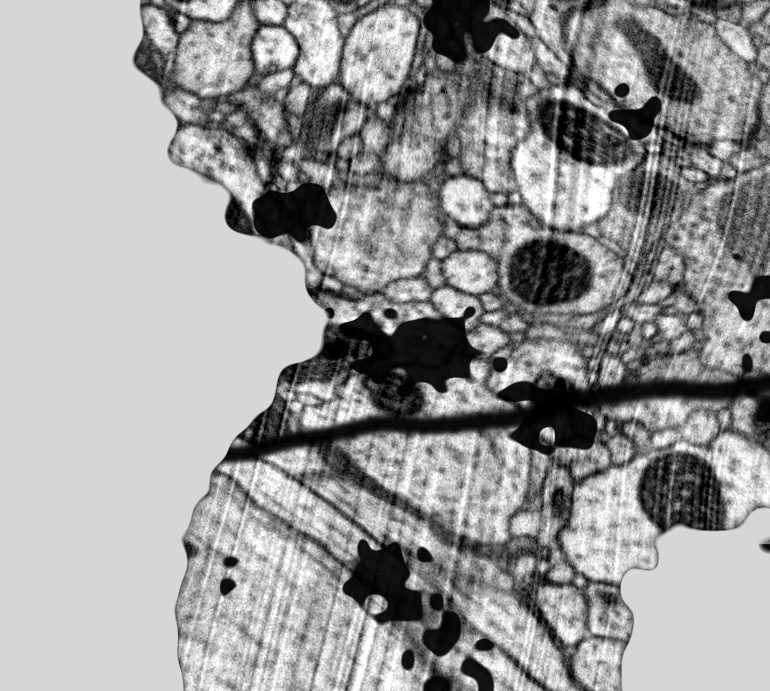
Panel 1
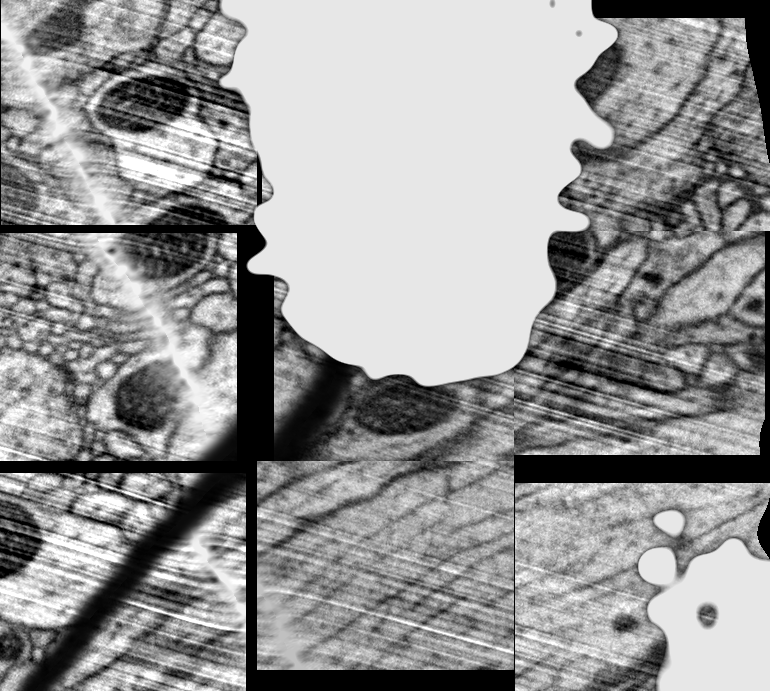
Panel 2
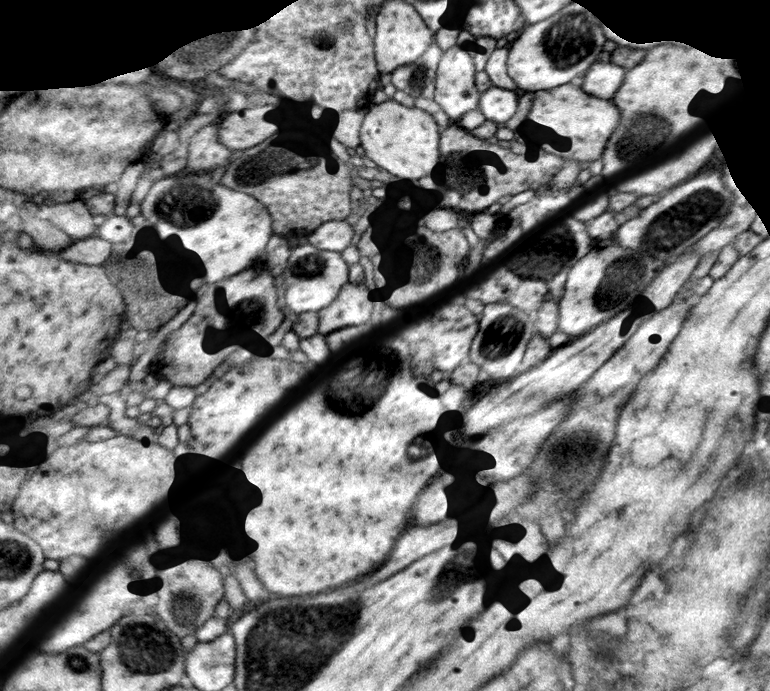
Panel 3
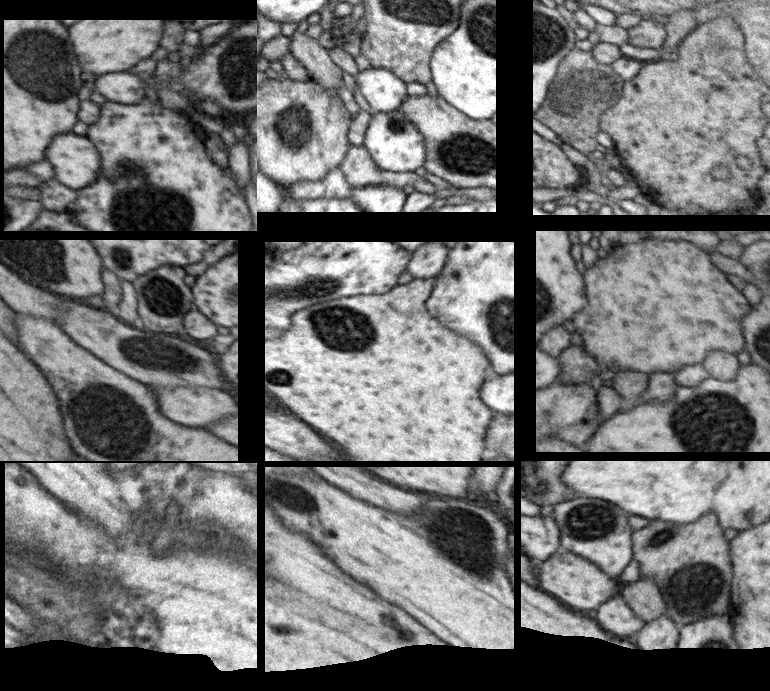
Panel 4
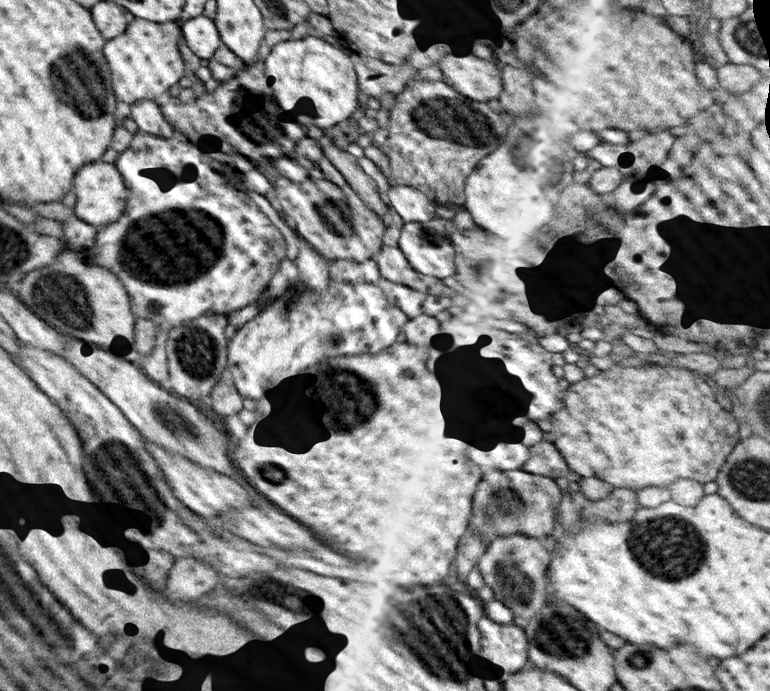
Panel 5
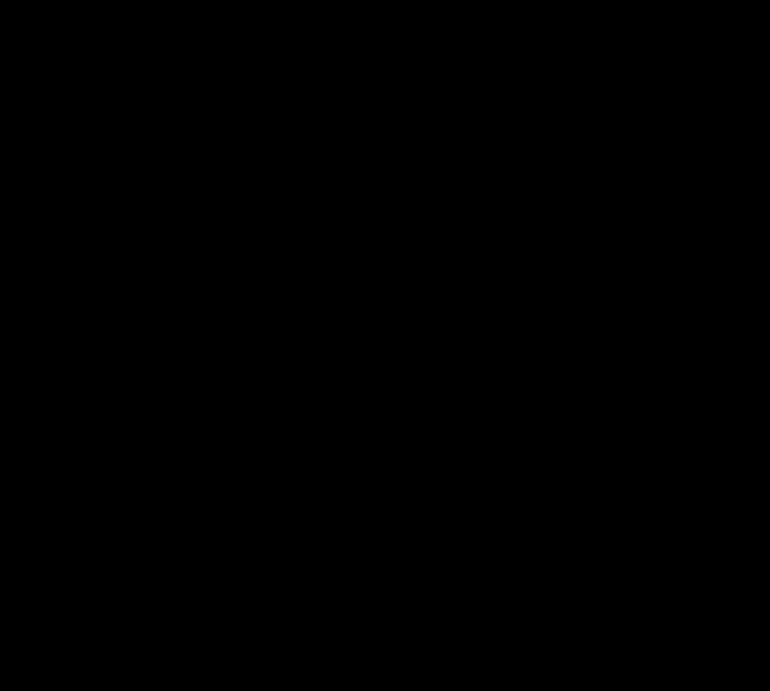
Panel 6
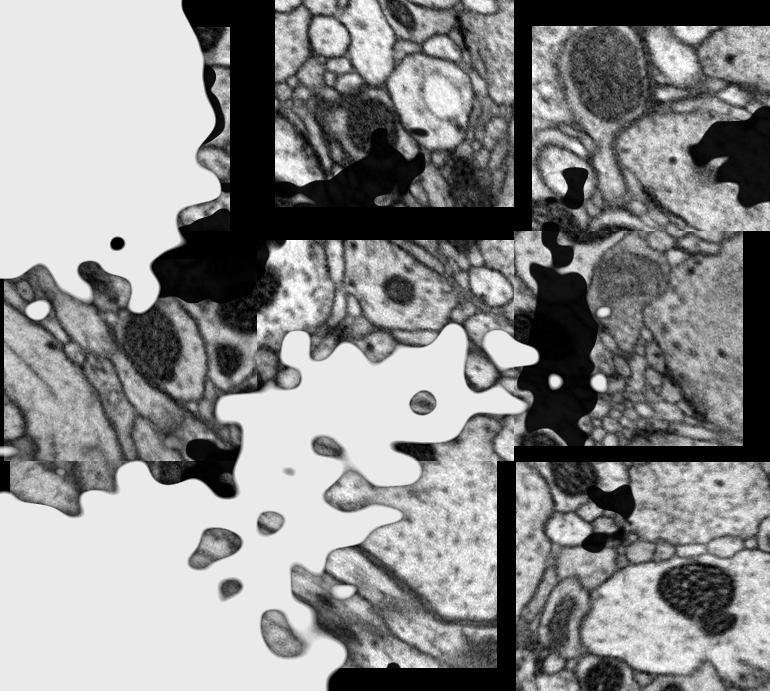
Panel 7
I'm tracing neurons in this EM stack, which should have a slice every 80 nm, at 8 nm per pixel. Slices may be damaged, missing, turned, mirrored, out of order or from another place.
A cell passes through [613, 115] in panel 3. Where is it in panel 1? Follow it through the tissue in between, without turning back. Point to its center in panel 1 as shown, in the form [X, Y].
[212, 59]

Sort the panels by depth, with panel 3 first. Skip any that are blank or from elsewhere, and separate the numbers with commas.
3, 5, 4, 7, 1, 2

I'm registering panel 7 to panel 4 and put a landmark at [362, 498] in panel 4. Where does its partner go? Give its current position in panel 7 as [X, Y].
[403, 634]

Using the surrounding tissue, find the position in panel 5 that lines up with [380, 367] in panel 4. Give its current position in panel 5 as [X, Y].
[381, 438]

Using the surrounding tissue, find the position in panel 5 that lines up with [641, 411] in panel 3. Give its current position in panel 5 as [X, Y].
[60, 432]

